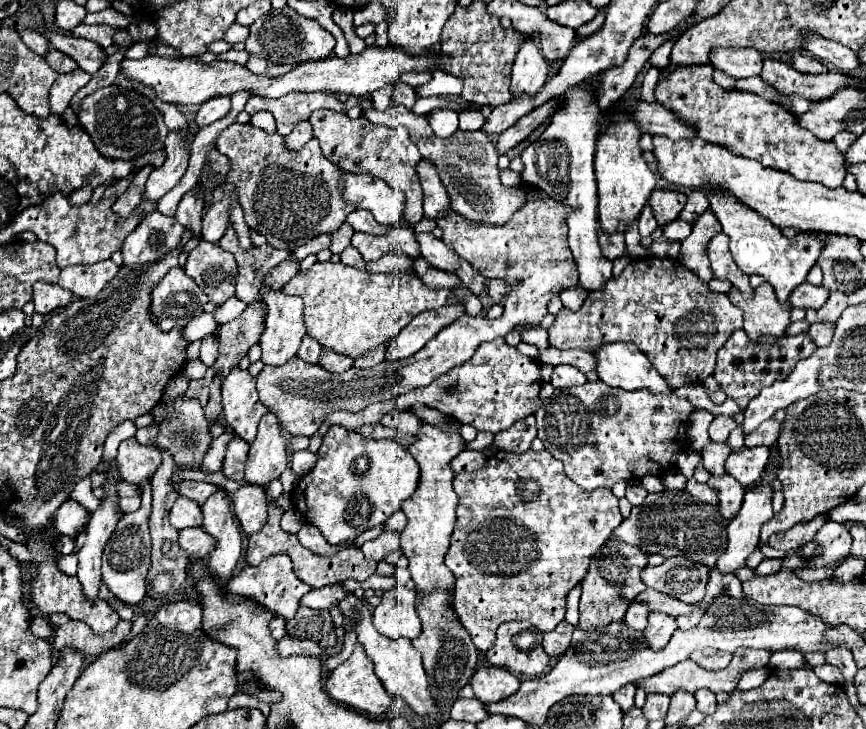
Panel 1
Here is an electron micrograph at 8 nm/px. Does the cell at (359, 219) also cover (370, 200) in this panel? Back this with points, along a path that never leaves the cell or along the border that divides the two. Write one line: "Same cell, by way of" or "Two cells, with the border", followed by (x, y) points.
Two cells, with the border (353, 210), (368, 210), (369, 212), (371, 212), (373, 218), (377, 222), (380, 222), (381, 224), (386, 224), (388, 227), (393, 228)

